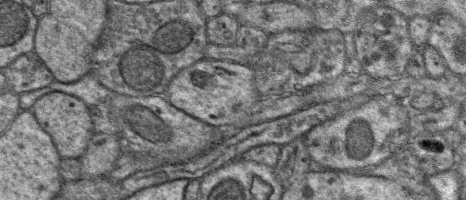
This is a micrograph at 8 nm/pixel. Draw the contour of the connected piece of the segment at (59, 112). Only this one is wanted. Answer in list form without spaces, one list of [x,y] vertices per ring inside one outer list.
[[[51,92],[39,98],[31,111],[40,127],[51,136],[61,159],[82,157],[95,132],[89,111],[80,99],[62,92]]]

